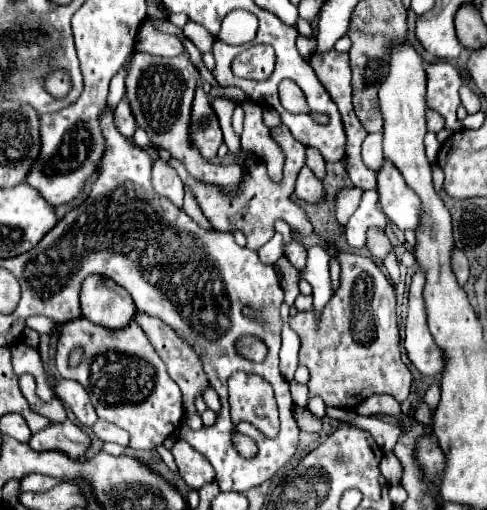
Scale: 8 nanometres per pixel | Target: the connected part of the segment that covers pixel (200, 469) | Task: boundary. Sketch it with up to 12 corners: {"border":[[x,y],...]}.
{"border":[[186,441],[172,447],[182,479],[192,489],[214,481],[212,465]]}

